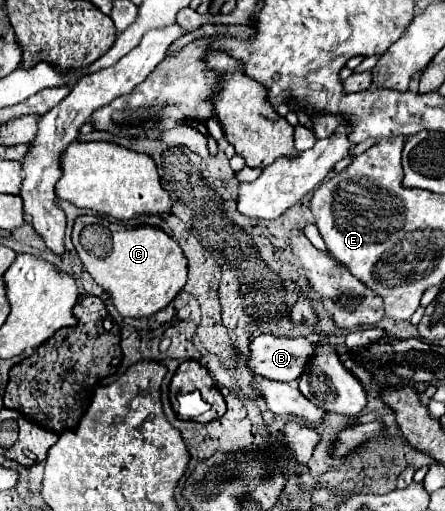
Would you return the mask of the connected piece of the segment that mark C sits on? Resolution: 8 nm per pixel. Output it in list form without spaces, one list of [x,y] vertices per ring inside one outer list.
[[[79,216],[73,246],[91,278],[111,296],[121,316],[145,318],[167,306],[187,280],[187,258],[179,244],[157,226],[127,228],[99,216]]]

